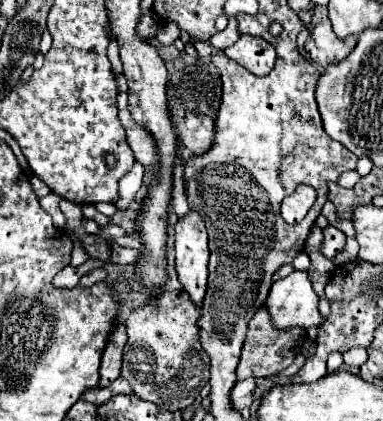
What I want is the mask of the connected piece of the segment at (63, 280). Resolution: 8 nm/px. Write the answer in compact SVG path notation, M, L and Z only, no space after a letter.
M90 258L86 264L78 266L78 268L66 266L66 268L54 278L54 286L58 286L58 288L74 288L74 286L78 286L82 274L86 274L86 272L92 270L92 268L100 268L100 266L104 266L104 260L94 260L94 258Z

